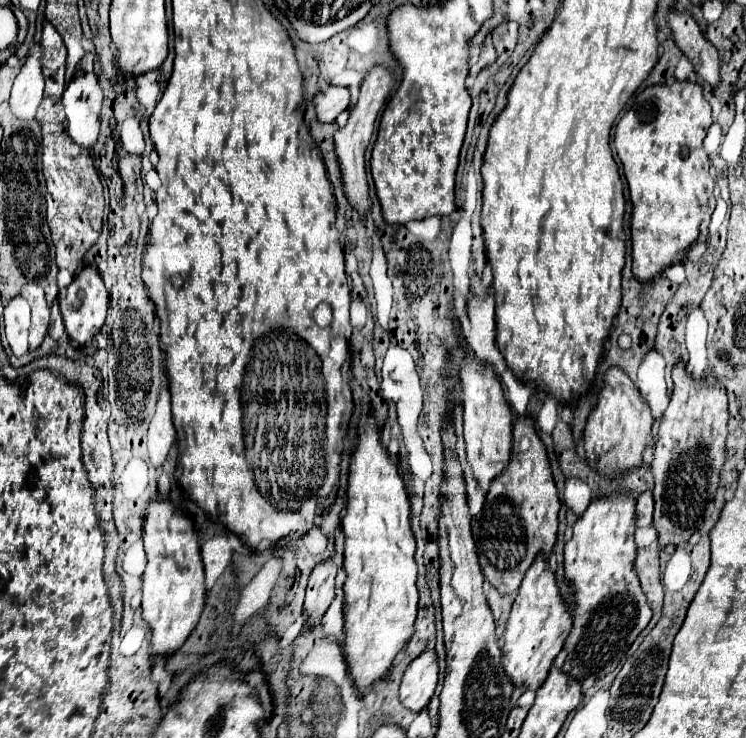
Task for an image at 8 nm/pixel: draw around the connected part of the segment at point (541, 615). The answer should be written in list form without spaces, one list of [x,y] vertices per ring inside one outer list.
[[[537,557],[519,587],[503,633],[503,669],[509,681],[525,691],[537,691],[547,679],[555,657],[561,653],[571,625],[571,613],[559,595],[555,575],[551,573],[549,563],[543,557]]]

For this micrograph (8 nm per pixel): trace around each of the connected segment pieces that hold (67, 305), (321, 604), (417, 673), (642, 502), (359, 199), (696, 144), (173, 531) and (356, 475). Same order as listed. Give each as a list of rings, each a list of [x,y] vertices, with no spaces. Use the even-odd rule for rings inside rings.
[[[85,265],[73,279],[73,283],[67,287],[67,295],[65,301],[59,301],[61,305],[61,315],[63,315],[63,323],[65,323],[65,333],[69,335],[71,341],[85,345],[89,339],[93,339],[103,323],[105,323],[105,315],[109,309],[109,293],[103,285],[103,279],[99,275],[99,271],[95,267]]]
[[[333,557],[319,563],[313,569],[307,585],[307,597],[303,603],[303,613],[307,615],[305,627],[321,625],[321,619],[335,595],[335,573],[337,573],[337,565]]]
[[[429,649],[409,665],[399,691],[399,699],[407,709],[415,713],[427,709],[437,687],[437,669],[437,655]]]
[[[641,493],[637,497],[635,515],[637,515],[637,527],[651,525],[651,521],[653,521],[653,497],[651,497],[651,493]]]
[[[373,67],[365,81],[361,83],[361,93],[359,93],[359,101],[355,103],[355,107],[349,113],[349,121],[345,127],[337,129],[337,133],[333,135],[333,143],[335,143],[335,155],[339,161],[339,171],[341,171],[341,183],[343,183],[343,193],[349,201],[349,205],[359,213],[361,219],[369,217],[371,211],[371,197],[369,197],[369,185],[367,185],[367,175],[365,175],[365,149],[369,145],[369,139],[373,135],[373,127],[375,127],[375,119],[379,115],[379,109],[385,105],[391,89],[395,85],[395,79],[391,75],[389,69],[385,67]]]
[[[675,81],[669,85],[653,85],[639,93],[629,111],[621,117],[615,127],[615,149],[623,163],[625,179],[629,185],[631,197],[631,257],[633,257],[633,275],[641,283],[651,283],[659,277],[669,265],[683,263],[683,257],[691,243],[701,233],[701,223],[709,211],[715,209],[713,197],[713,179],[709,175],[709,157],[703,149],[703,139],[707,135],[711,119],[711,105],[703,97],[703,87],[691,81]]]
[[[153,499],[145,519],[145,553],[147,569],[143,575],[143,619],[151,627],[153,661],[175,655],[191,631],[197,627],[205,605],[205,575],[199,553],[199,539],[191,519],[175,509],[167,499]]]
[[[371,415],[365,417],[367,425],[365,425],[365,431],[361,435],[361,441],[359,441],[359,447],[357,451],[353,453],[353,459],[351,459],[351,467],[349,467],[349,491],[347,491],[347,509],[345,509],[345,517],[343,517],[343,533],[345,533],[345,573],[347,573],[347,579],[345,579],[345,585],[343,585],[343,633],[345,633],[345,639],[343,639],[343,655],[345,655],[345,661],[347,661],[347,675],[355,687],[355,695],[357,697],[363,697],[373,685],[377,685],[379,681],[383,681],[387,675],[389,675],[389,669],[393,667],[393,659],[397,657],[397,653],[407,645],[409,637],[413,635],[413,625],[415,625],[415,617],[417,617],[417,587],[415,587],[415,577],[417,577],[417,563],[413,559],[415,555],[415,537],[411,533],[411,521],[409,521],[409,499],[407,499],[407,491],[405,491],[405,483],[403,483],[403,477],[399,473],[399,467],[397,463],[387,455],[383,443],[381,443],[381,433],[377,431],[377,425],[375,425],[375,419]]]

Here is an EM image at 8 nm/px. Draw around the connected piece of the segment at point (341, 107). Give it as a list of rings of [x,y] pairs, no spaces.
[[[329,87],[315,95],[315,115],[319,123],[333,123],[335,117],[349,107],[349,89]]]

